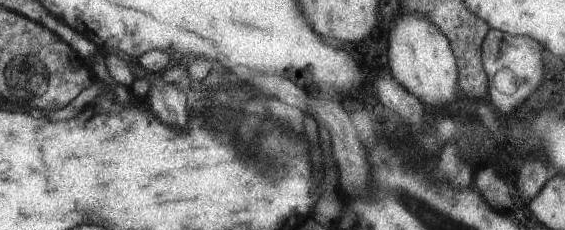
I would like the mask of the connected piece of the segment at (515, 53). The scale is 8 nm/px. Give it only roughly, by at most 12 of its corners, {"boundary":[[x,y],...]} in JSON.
{"boundary":[[490,28],[481,43],[488,97],[512,111],[542,81],[531,37]]}

